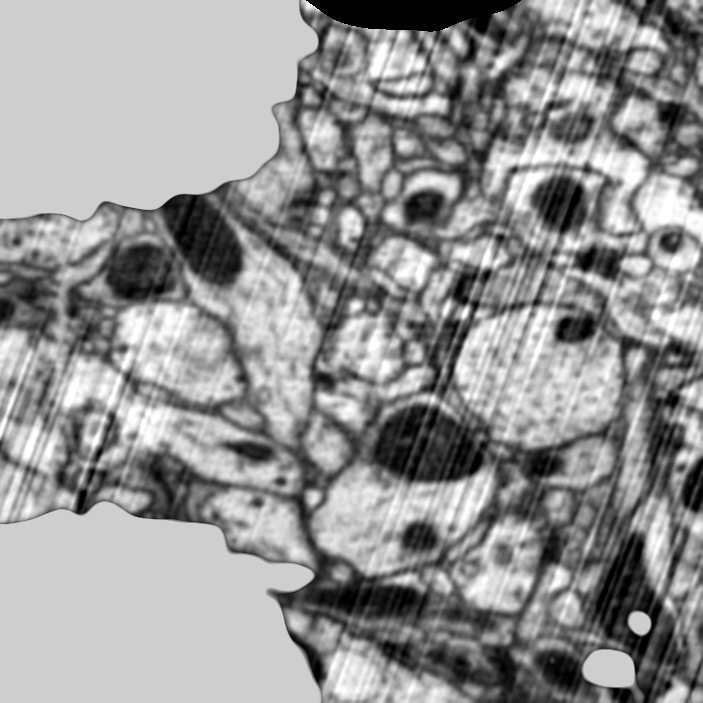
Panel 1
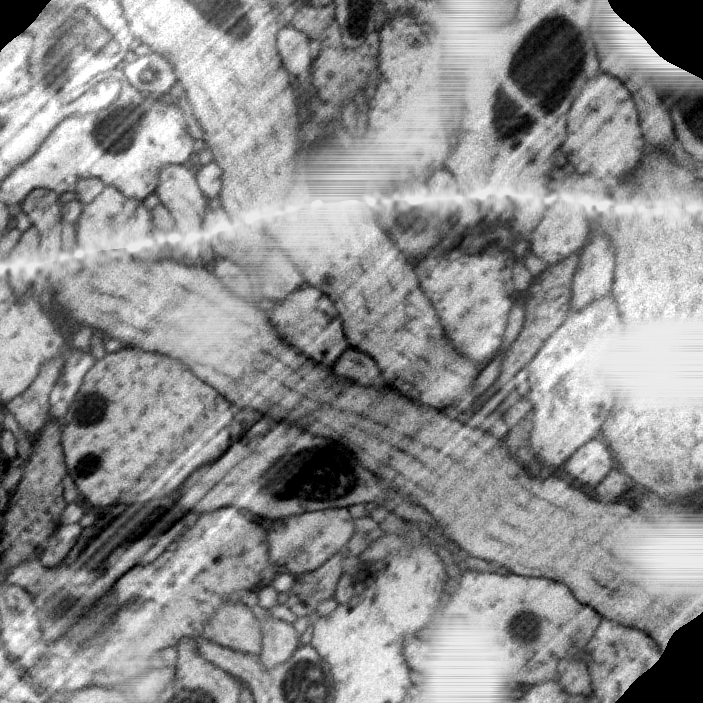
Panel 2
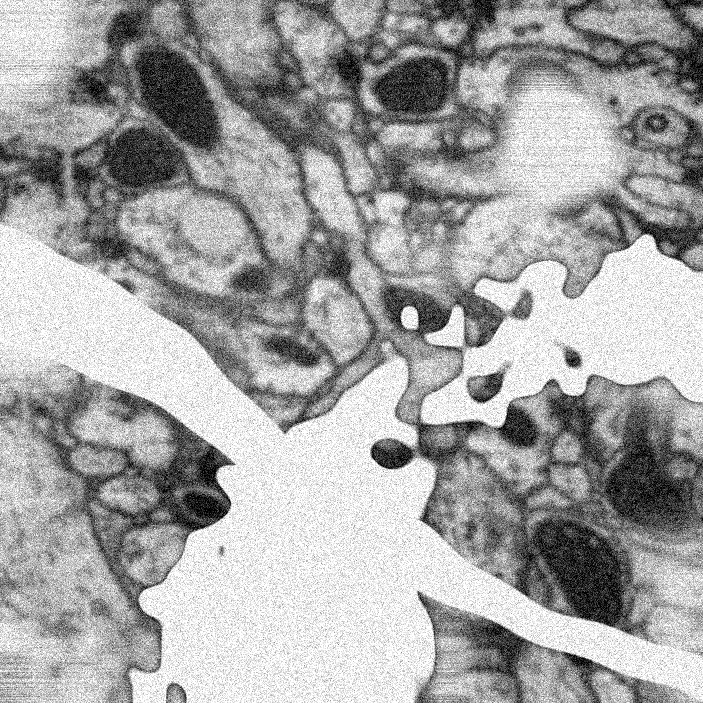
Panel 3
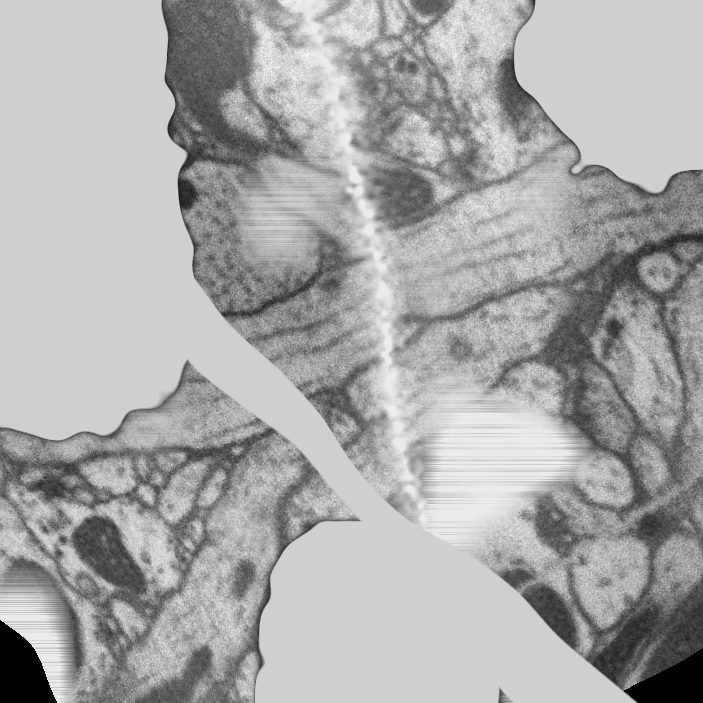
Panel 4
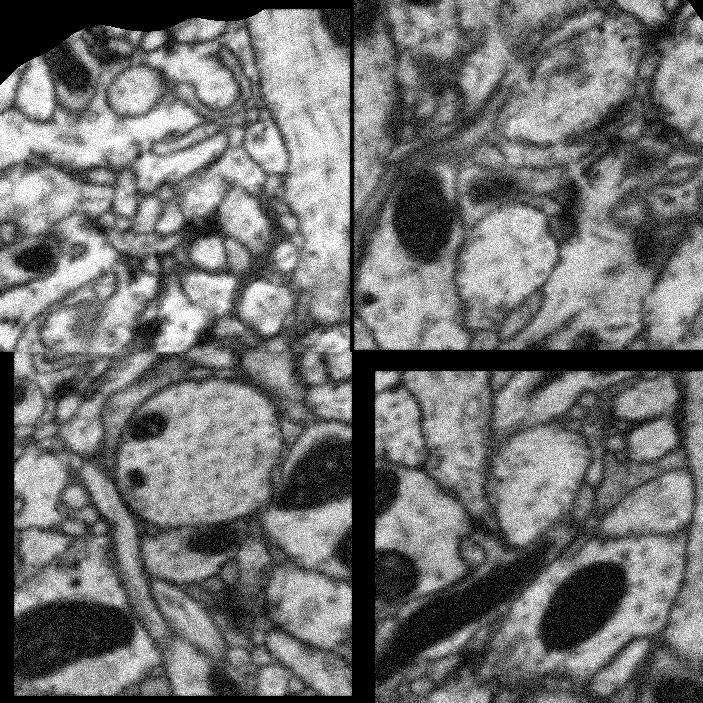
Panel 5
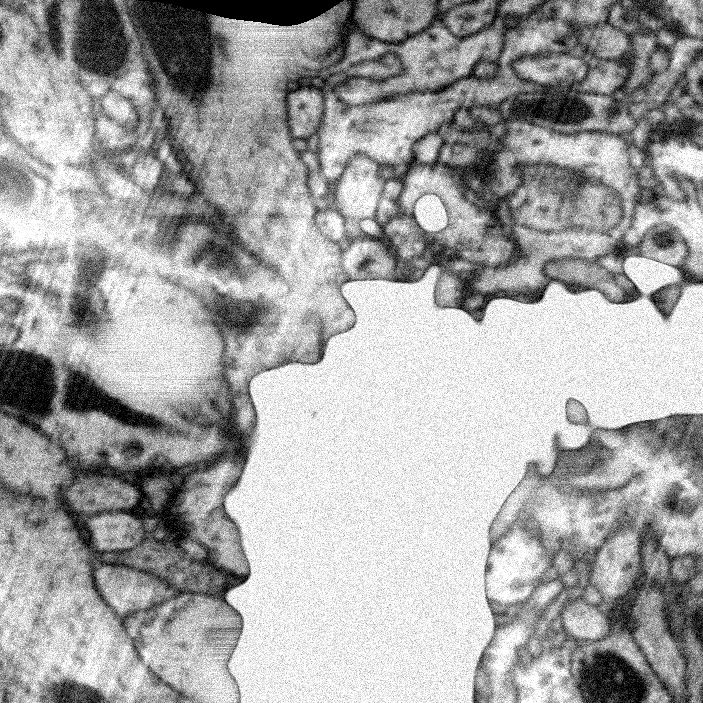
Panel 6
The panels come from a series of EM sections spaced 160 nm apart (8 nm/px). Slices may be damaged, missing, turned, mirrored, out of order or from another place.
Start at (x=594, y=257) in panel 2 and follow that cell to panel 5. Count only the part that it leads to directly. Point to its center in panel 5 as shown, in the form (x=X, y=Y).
(x=663, y=507)

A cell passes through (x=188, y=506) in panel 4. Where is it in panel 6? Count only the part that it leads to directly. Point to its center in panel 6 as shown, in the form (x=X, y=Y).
(x=358, y=193)

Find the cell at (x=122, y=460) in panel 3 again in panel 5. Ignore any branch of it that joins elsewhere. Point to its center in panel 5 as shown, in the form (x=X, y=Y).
(x=645, y=401)

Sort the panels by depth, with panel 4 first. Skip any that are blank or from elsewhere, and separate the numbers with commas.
4, 2, 6, 5, 1, 3

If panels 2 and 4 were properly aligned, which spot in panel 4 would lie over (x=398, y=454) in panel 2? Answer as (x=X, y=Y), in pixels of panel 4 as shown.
(x=477, y=232)

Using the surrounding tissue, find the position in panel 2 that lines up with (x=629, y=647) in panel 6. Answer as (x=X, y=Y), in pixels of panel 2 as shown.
(x=260, y=681)

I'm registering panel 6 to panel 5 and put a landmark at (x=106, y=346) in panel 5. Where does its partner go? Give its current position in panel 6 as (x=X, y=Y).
(x=539, y=225)

